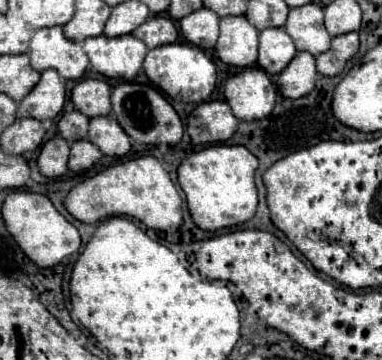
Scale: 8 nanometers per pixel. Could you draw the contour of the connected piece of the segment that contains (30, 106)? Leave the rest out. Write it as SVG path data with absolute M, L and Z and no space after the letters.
M49 68L41 72L39 84L21 100L17 118L37 118L47 120L55 118L65 104L65 80L57 70Z

